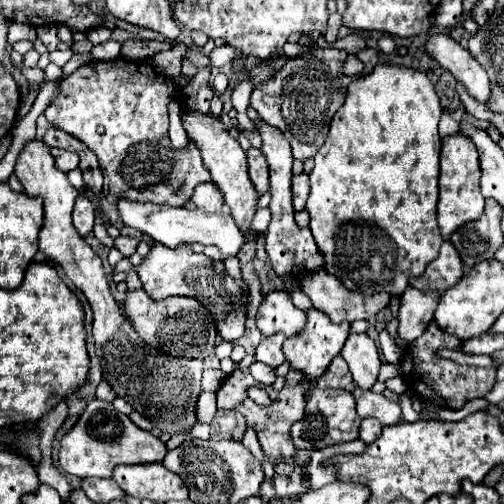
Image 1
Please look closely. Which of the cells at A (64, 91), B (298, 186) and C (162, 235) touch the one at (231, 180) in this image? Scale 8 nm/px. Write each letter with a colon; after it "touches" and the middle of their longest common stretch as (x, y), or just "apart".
A: touches (201, 157)
B: apart
C: touches (239, 228)

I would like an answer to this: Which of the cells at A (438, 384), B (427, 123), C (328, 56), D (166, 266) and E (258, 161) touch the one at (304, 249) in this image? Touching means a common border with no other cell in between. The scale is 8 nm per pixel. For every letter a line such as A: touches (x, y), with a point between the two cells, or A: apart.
A: apart
B: touches (317, 246)
C: touches (283, 135)
D: apart
E: touches (268, 168)

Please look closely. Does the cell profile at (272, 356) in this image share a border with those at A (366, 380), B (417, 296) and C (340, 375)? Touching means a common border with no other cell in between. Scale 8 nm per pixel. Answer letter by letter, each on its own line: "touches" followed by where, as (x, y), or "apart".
A: apart
B: apart
C: apart

